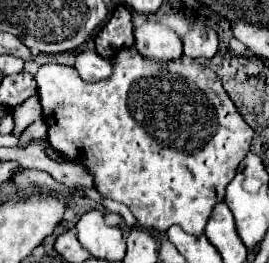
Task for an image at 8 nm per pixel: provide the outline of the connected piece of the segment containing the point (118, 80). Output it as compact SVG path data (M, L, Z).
M121 49L113 59L113 75L105 81L87 83L79 77L79 73L73 67L63 67L63 65L53 65L53 63L41 65L41 69L35 75L35 81L37 81L37 89L39 89L39 99L41 99L41 107L43 107L43 121L47 125L47 137L49 137L51 147L63 159L85 167L89 171L89 175L93 177L93 187L103 197L127 205L129 211L141 223L141 227L149 229L153 233L163 235L171 225L179 225L185 233L191 233L191 235L203 235L205 233L205 227L207 227L207 221L211 217L213 207L223 201L225 187L235 177L237 165L249 153L251 139L253 139L253 129L243 121L243 117L235 109L233 101L229 97L225 97L225 103L221 103L221 99L213 91L213 77L211 77L211 73L205 65L201 65L199 61L191 61L187 57L181 59L181 61L173 61L173 63L153 63L153 61L143 59L135 49Z

